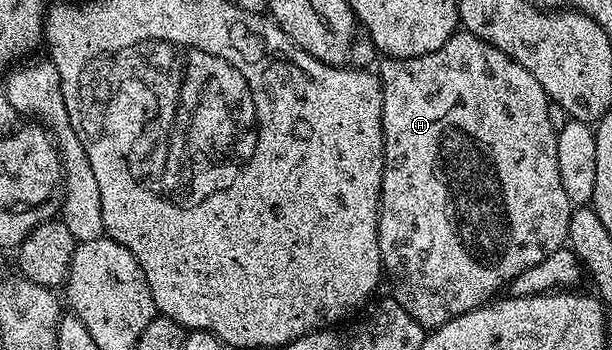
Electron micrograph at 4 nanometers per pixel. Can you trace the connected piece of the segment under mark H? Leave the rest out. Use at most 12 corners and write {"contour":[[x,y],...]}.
{"contour":[[378,67],[380,262],[435,329],[568,242],[547,93]]}

